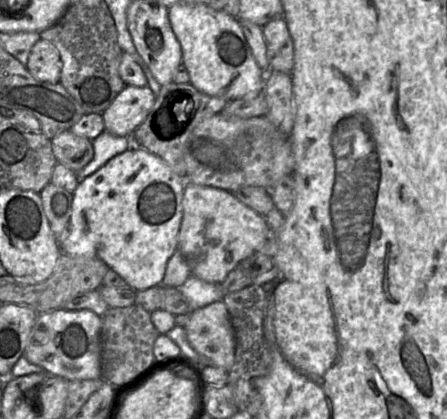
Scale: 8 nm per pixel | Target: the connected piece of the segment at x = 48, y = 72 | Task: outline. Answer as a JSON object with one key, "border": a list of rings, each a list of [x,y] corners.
{"border":[[[41,38],[33,45],[25,67],[39,81],[58,83],[61,75],[59,51]]]}

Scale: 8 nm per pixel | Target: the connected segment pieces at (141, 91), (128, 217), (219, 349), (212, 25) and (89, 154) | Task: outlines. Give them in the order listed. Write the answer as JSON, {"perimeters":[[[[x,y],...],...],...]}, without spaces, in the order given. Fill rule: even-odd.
{"perimeters":[[[[126,85],[101,114],[105,130],[113,135],[130,137],[151,111],[156,96],[150,87]]],[[[130,147],[82,180],[72,193],[69,235],[60,244],[62,253],[77,257],[99,258],[109,269],[122,277],[134,291],[160,286],[167,262],[178,249],[185,183],[185,180],[176,175],[158,156],[142,147]]],[[[222,300],[192,311],[184,329],[197,353],[212,365],[230,372],[235,360],[236,339]]],[[[202,2],[171,6],[168,19],[181,46],[182,63],[188,71],[190,83],[197,90],[228,101],[264,92],[267,72],[255,61],[236,17],[216,11]]],[[[65,130],[51,139],[52,149],[58,164],[78,172],[94,156],[92,140]]]]}

